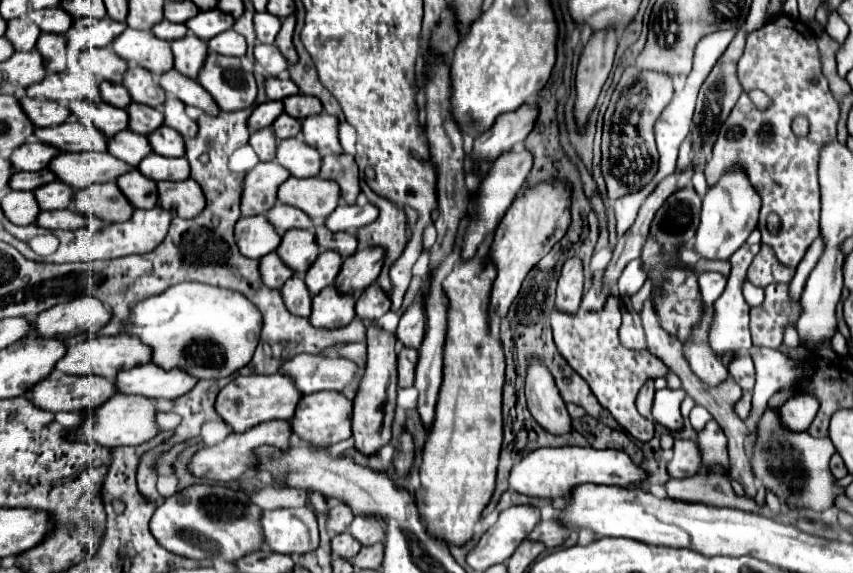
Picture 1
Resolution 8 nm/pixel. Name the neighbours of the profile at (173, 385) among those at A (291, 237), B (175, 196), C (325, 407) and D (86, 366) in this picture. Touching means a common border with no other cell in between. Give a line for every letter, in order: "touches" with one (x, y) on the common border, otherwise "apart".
A: apart
B: apart
C: apart
D: touches (129, 368)

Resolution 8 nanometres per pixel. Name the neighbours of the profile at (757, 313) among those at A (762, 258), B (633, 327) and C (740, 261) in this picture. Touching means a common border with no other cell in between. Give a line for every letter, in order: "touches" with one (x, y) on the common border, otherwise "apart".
A: touches (776, 282)
B: apart
C: touches (749, 327)

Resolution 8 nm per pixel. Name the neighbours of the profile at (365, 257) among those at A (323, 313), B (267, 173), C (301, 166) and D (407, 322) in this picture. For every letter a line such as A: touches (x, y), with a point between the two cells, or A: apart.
A: touches (342, 295)
B: apart
C: apart
D: apart

